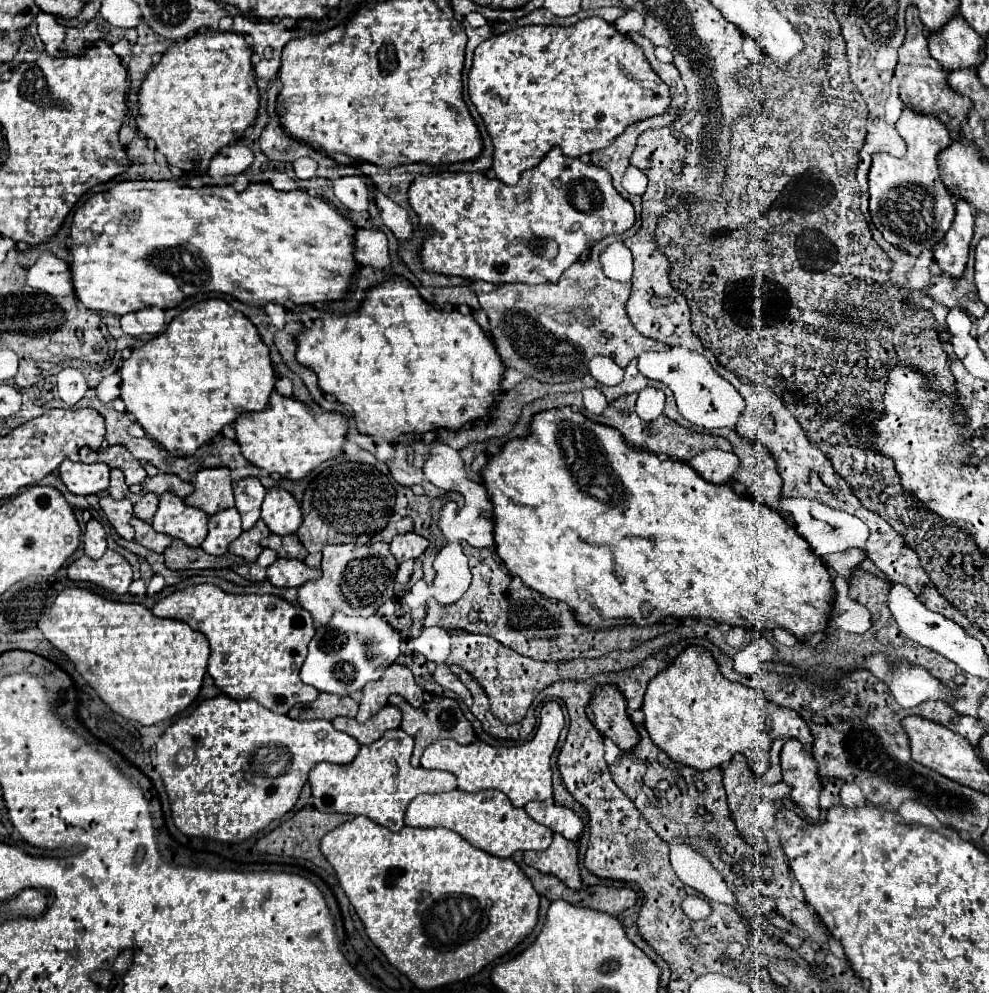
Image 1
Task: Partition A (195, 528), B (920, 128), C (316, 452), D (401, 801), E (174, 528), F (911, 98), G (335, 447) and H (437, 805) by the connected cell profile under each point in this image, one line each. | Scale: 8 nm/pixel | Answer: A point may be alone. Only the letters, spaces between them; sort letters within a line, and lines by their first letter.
A E
B
C G
D
F
H

